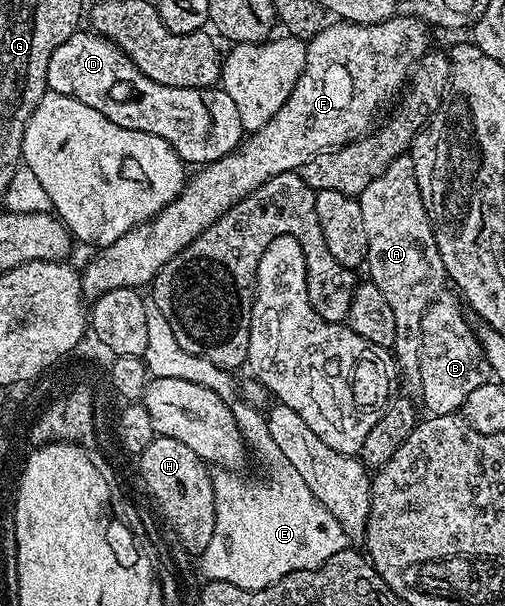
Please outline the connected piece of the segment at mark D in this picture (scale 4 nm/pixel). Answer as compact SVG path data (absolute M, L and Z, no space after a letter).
M79 29L71 37L67 37L63 45L53 50L51 61L47 65L47 81L48 90L75 97L75 101L83 101L83 105L91 105L91 109L103 113L103 117L115 121L115 125L123 125L123 129L135 129L151 133L155 137L163 137L163 141L167 141L171 149L175 149L181 162L186 165L213 163L224 155L234 154L243 142L239 112L225 91L217 89L210 93L195 87L159 85L159 81L151 81L151 77L144 75L116 43L89 29Z

